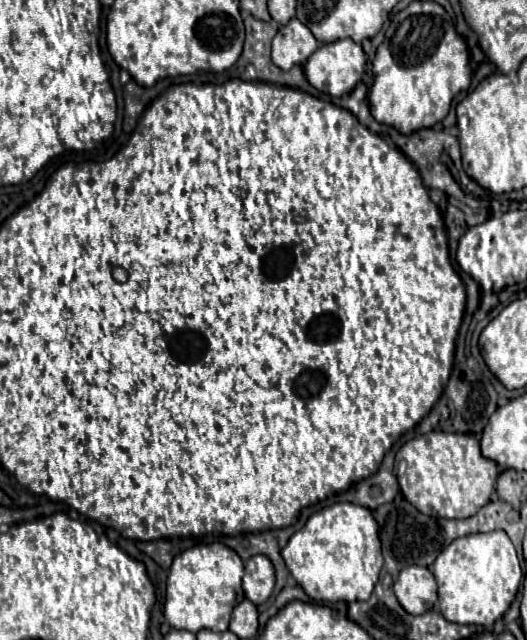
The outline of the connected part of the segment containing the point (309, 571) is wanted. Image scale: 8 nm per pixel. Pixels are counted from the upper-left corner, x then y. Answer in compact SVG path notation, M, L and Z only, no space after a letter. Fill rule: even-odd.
M335 503L331 507L325 507L317 513L313 513L305 527L299 529L285 549L281 551L285 565L293 579L303 587L303 591L315 599L315 601L365 601L373 593L373 587L379 579L381 567L383 567L383 555L381 555L381 541L377 533L377 523L373 519L373 513L367 507L355 505L355 503Z

